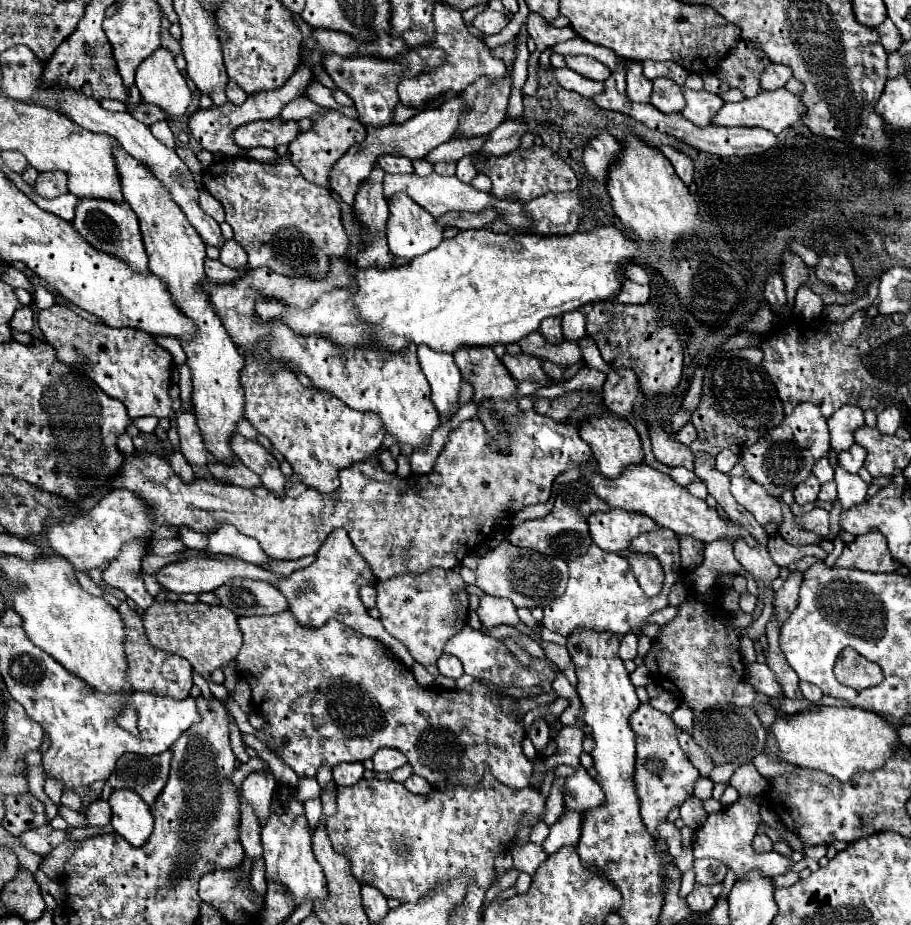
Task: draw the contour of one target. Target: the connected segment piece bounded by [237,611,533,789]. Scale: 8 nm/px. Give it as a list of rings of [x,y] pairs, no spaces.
[[[283,611],[283,613],[277,613],[277,615],[263,615],[263,617],[239,617],[237,619],[239,627],[241,627],[241,633],[243,633],[243,647],[237,655],[237,667],[239,667],[239,673],[241,677],[251,685],[251,691],[253,691],[253,707],[263,715],[265,719],[265,727],[257,733],[257,737],[275,747],[277,749],[277,755],[299,775],[299,777],[315,777],[317,769],[321,763],[327,763],[329,767],[337,765],[337,763],[343,763],[343,761],[365,761],[365,759],[371,759],[373,753],[379,749],[379,747],[393,747],[393,749],[399,749],[411,763],[413,767],[413,773],[421,775],[423,779],[427,779],[433,787],[445,787],[445,783],[451,783],[451,785],[473,785],[473,783],[479,783],[481,777],[483,777],[483,769],[485,769],[485,763],[491,767],[491,773],[495,779],[499,779],[503,785],[511,787],[511,789],[523,789],[529,785],[529,779],[531,779],[531,773],[533,773],[533,765],[531,761],[523,755],[521,751],[521,741],[525,737],[525,727],[523,727],[523,711],[517,707],[517,701],[509,695],[503,695],[499,693],[497,689],[491,689],[487,687],[483,681],[473,681],[469,687],[465,689],[453,689],[453,691],[447,691],[447,689],[423,689],[411,669],[407,669],[403,663],[399,663],[397,659],[393,659],[393,655],[389,653],[389,649],[377,641],[377,639],[371,639],[371,637],[365,637],[357,631],[353,631],[351,627],[331,619],[327,625],[323,625],[321,629],[309,629],[309,627],[303,627],[299,625],[293,615],[289,611]]]

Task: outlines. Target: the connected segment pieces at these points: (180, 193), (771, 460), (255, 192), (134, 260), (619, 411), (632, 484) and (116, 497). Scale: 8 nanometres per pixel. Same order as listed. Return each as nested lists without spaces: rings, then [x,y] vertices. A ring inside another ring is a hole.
[[[65,87],[63,91],[63,97],[61,97],[61,107],[59,107],[59,113],[69,117],[73,123],[77,123],[79,127],[87,129],[87,131],[93,131],[93,133],[107,133],[111,137],[115,137],[119,141],[119,145],[135,159],[139,159],[141,163],[145,163],[153,173],[155,177],[169,189],[169,193],[173,195],[173,201],[183,209],[183,213],[187,215],[187,219],[193,223],[193,227],[199,231],[201,239],[207,243],[207,245],[215,245],[215,247],[223,247],[225,239],[221,235],[221,229],[219,225],[207,217],[199,203],[197,203],[197,197],[199,197],[199,191],[197,191],[197,185],[193,181],[193,175],[189,173],[187,165],[179,159],[179,155],[173,151],[173,149],[167,149],[163,147],[163,143],[159,143],[151,129],[147,125],[143,125],[141,121],[133,119],[127,111],[125,113],[111,113],[111,111],[105,111],[99,101],[95,101],[93,97],[85,97],[85,95],[79,95],[79,91],[69,91],[69,87]]]
[[[799,403],[791,415],[783,419],[779,427],[769,431],[767,437],[759,439],[753,447],[745,449],[741,463],[745,465],[749,477],[765,487],[773,497],[781,497],[783,491],[795,489],[801,481],[811,475],[811,467],[823,455],[829,453],[829,431],[827,421],[815,403]]]
[[[279,155],[273,163],[261,163],[251,157],[223,157],[213,163],[213,167],[205,167],[201,171],[203,189],[223,205],[227,211],[227,223],[231,225],[235,233],[235,241],[247,251],[249,255],[249,267],[269,267],[275,273],[287,275],[287,277],[315,277],[323,279],[329,271],[329,259],[331,255],[345,257],[349,249],[349,239],[345,235],[343,223],[341,223],[341,211],[339,203],[333,199],[331,191],[327,187],[319,187],[309,183],[293,163],[285,155]]]
[[[79,199],[77,207],[75,207],[73,225],[95,249],[99,249],[103,253],[111,253],[115,257],[121,257],[135,271],[141,271],[141,273],[149,271],[137,215],[125,201],[115,203],[111,199]]]
[[[611,369],[601,393],[603,403],[611,413],[627,417],[633,409],[633,399],[639,395],[639,379],[633,369]]]
[[[631,465],[627,467],[617,479],[607,479],[601,473],[595,473],[587,467],[581,467],[583,475],[593,481],[593,489],[597,495],[601,495],[603,501],[607,501],[611,507],[619,507],[625,511],[637,511],[649,515],[657,525],[667,527],[675,531],[679,537],[689,535],[701,543],[711,543],[717,539],[727,539],[731,545],[737,539],[743,539],[749,543],[749,547],[755,547],[757,541],[735,521],[731,521],[727,515],[719,515],[715,507],[709,507],[705,499],[693,497],[687,487],[677,485],[667,473],[661,473],[649,465]]]
[[[111,491],[107,493],[89,513],[87,517],[77,517],[77,519],[71,519],[69,523],[57,523],[57,525],[51,525],[47,529],[47,539],[49,539],[49,545],[61,555],[65,557],[67,561],[71,561],[79,571],[89,571],[93,567],[99,567],[99,569],[105,569],[109,561],[113,561],[117,557],[117,553],[121,551],[123,543],[127,539],[135,539],[135,537],[141,537],[145,541],[151,541],[151,539],[157,539],[157,537],[175,537],[177,531],[175,529],[169,529],[169,527],[157,527],[151,517],[145,513],[147,511],[147,505],[137,497],[133,495],[131,491]]]

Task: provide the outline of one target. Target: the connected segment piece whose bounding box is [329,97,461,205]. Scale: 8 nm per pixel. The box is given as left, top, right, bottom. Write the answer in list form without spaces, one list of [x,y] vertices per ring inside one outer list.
[[[455,97],[447,103],[443,103],[437,109],[425,109],[421,113],[417,113],[415,117],[411,117],[405,123],[399,125],[387,125],[387,127],[366,127],[367,135],[363,143],[359,143],[357,147],[349,149],[335,165],[333,171],[329,173],[329,183],[331,183],[331,191],[335,191],[347,205],[353,205],[355,193],[359,189],[359,185],[363,183],[365,177],[369,177],[377,157],[381,155],[399,155],[399,157],[407,157],[407,159],[423,159],[431,149],[435,149],[437,145],[445,143],[451,139],[451,135],[457,129],[457,119],[461,115],[461,97]]]

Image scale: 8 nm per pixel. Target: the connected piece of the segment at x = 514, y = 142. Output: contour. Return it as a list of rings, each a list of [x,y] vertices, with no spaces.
[[[521,117],[521,123],[515,121],[503,121],[495,131],[489,133],[489,141],[483,145],[483,149],[479,153],[485,155],[485,151],[489,151],[489,155],[507,155],[511,151],[515,151],[521,145],[523,135],[527,133],[527,123]]]

